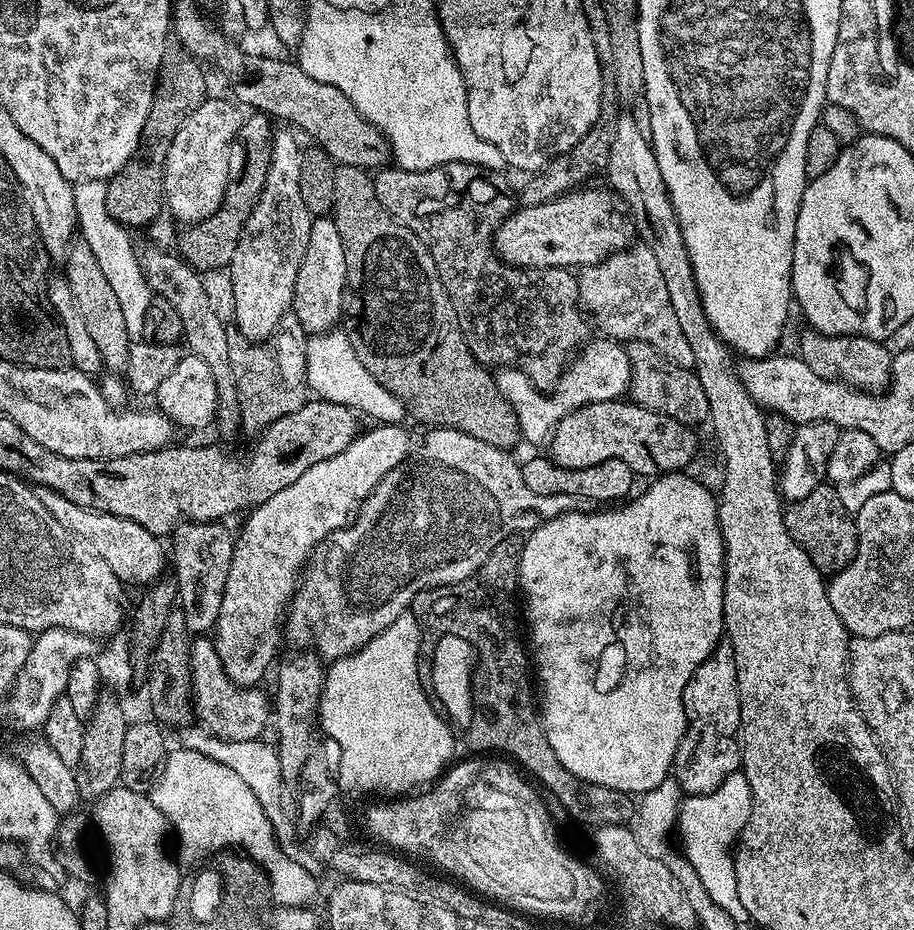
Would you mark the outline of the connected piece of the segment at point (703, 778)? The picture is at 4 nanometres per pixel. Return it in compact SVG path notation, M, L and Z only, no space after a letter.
M724 638L721 639L719 644L717 644L716 649L710 653L708 660L702 662L702 666L698 666L698 670L694 670L694 674L686 686L686 690L684 691L684 713L688 715L688 726L684 730L684 737L678 746L672 766L676 783L680 785L681 789L683 789L688 796L705 796L708 792L712 792L716 787L722 786L722 784L726 782L728 776L741 771L742 761L740 759L740 750L742 745L740 743L740 695L738 694L738 686L736 685L737 678L738 670L736 669L736 663L734 662L734 646L728 639Z

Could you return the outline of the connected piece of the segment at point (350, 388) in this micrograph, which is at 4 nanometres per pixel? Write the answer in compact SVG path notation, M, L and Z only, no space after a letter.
M333 330L313 335L306 346L306 370L308 387L321 400L346 406L361 417L369 416L372 422L380 424L400 424L406 416L404 403L390 394L390 390L386 390L362 362L358 362L358 354L354 354L347 331Z

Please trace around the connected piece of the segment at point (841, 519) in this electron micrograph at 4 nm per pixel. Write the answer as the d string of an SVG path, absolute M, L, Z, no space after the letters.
M831 483L818 485L806 498L795 501L785 511L786 530L806 550L806 554L825 574L841 572L856 556L856 521L853 513L842 506L839 491Z

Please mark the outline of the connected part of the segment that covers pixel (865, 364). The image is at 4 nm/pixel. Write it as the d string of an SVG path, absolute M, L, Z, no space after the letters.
M807 331L800 336L798 355L810 370L814 370L814 374L818 374L818 378L837 380L840 384L877 394L891 385L893 353L887 352L881 341L865 336L831 336L825 332Z

